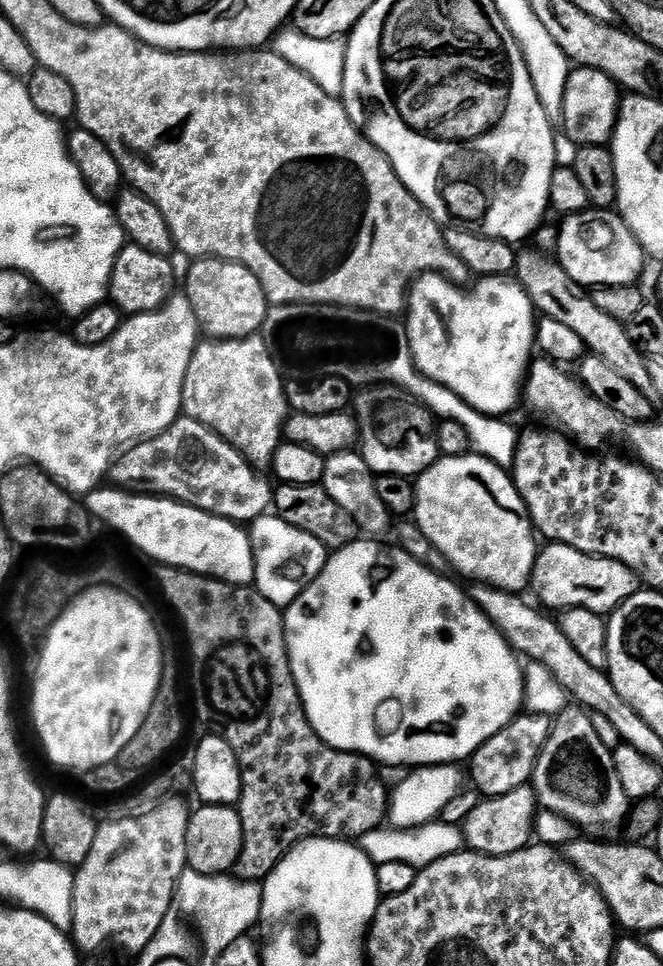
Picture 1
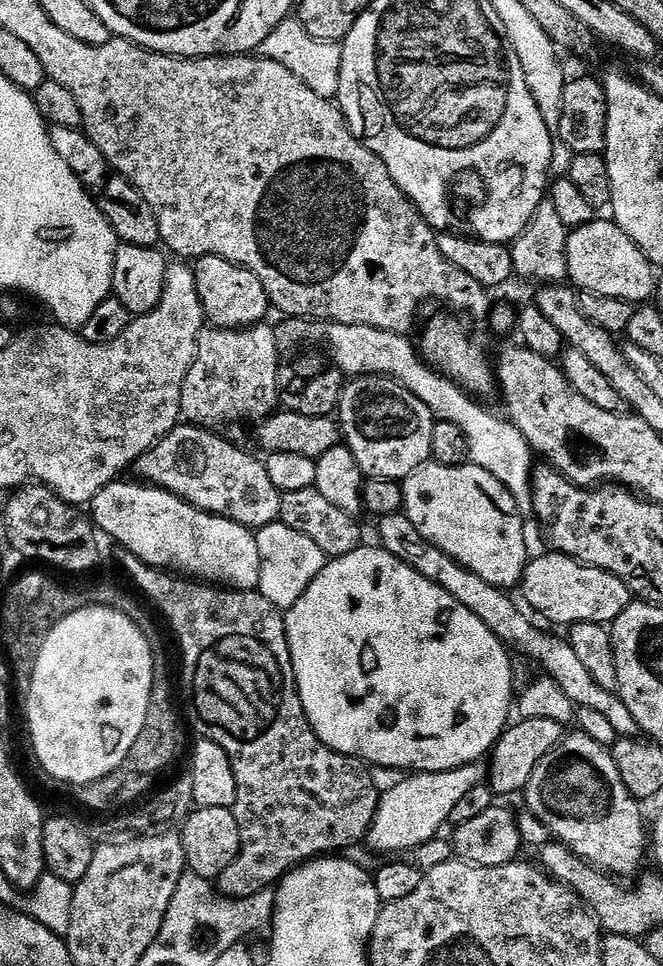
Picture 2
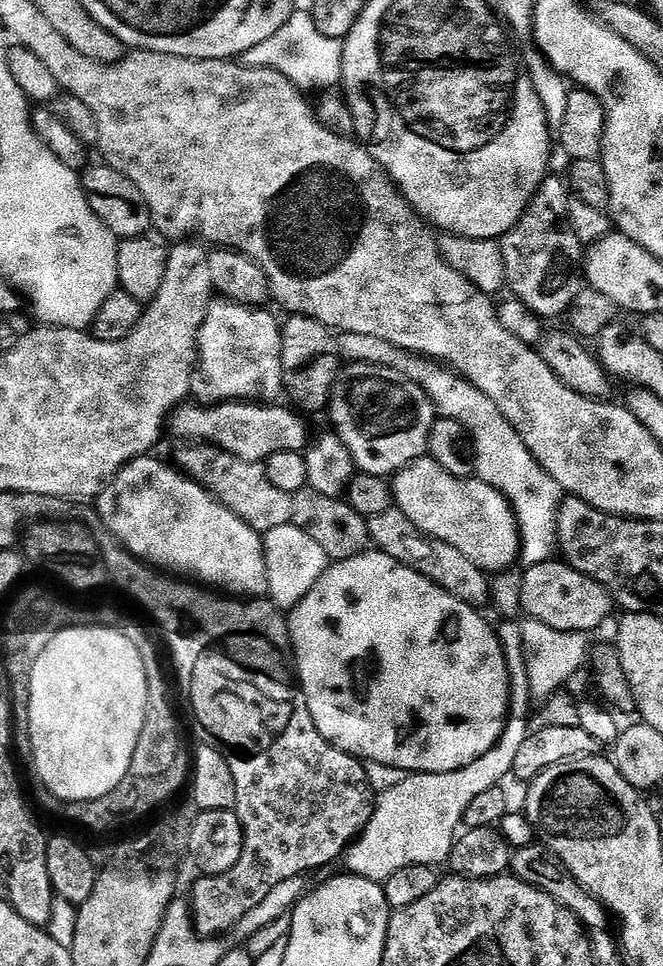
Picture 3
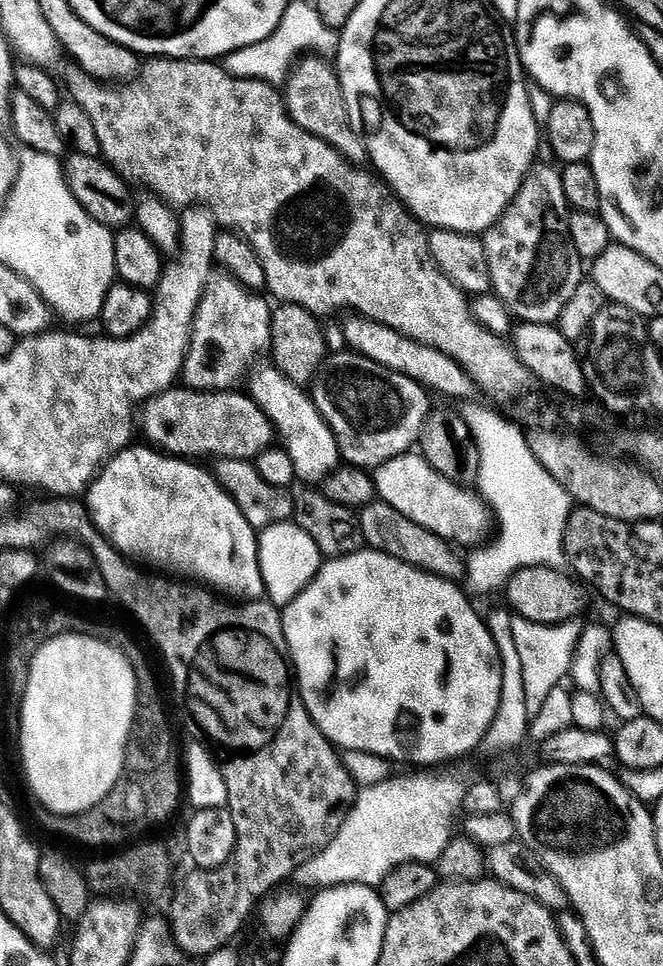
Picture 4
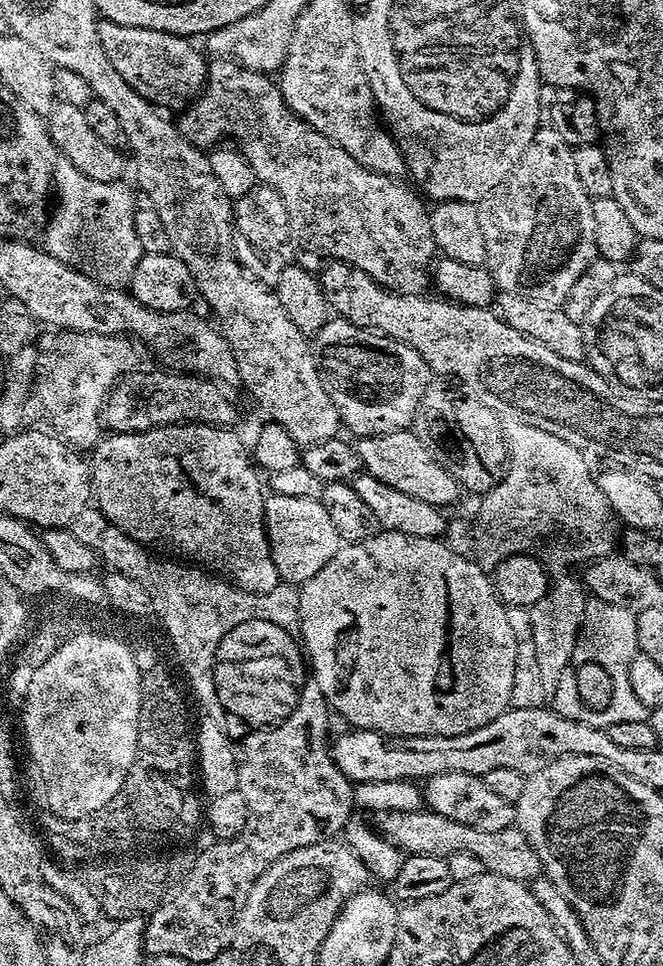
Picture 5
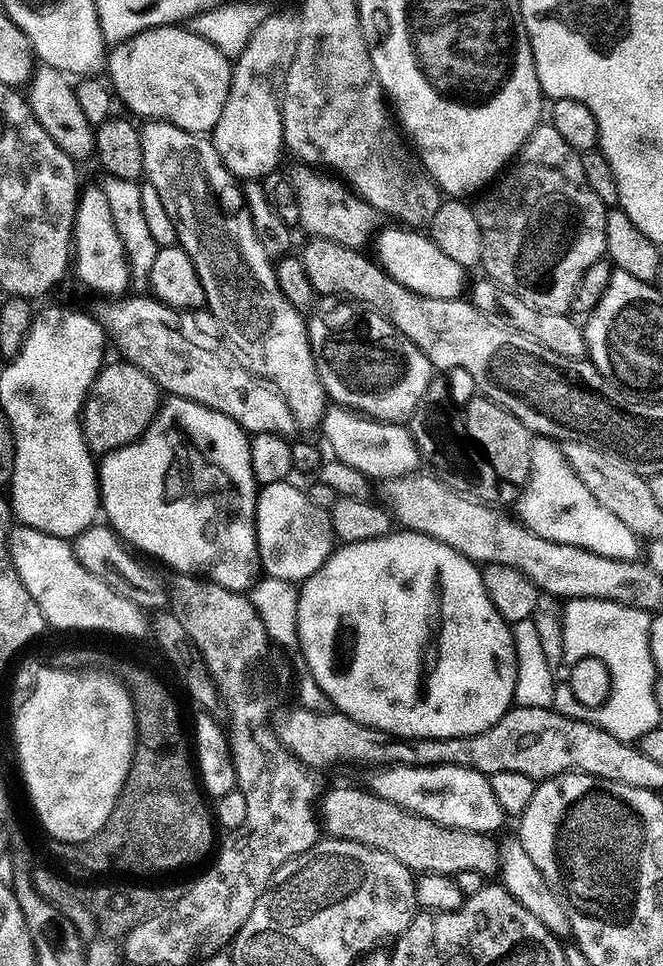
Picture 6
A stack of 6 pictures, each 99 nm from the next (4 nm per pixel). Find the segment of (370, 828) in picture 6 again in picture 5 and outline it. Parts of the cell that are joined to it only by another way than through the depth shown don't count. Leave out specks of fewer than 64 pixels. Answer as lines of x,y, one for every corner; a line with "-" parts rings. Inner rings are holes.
386,812
379,817
379,833
393,846
407,855
428,856
453,859
458,854
474,856
495,877
509,883
528,884
543,875
540,856
529,844
519,828
513,826
506,830
486,832
450,822
433,812

